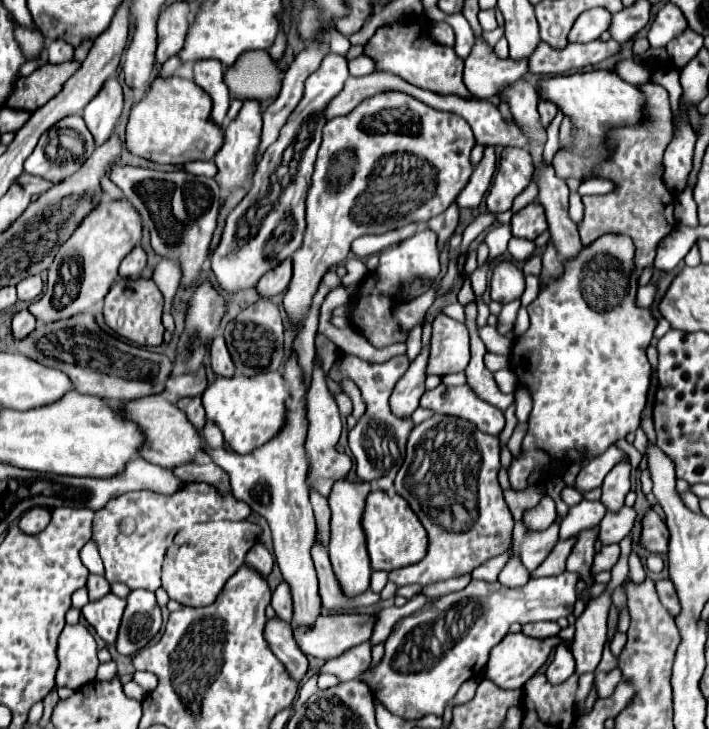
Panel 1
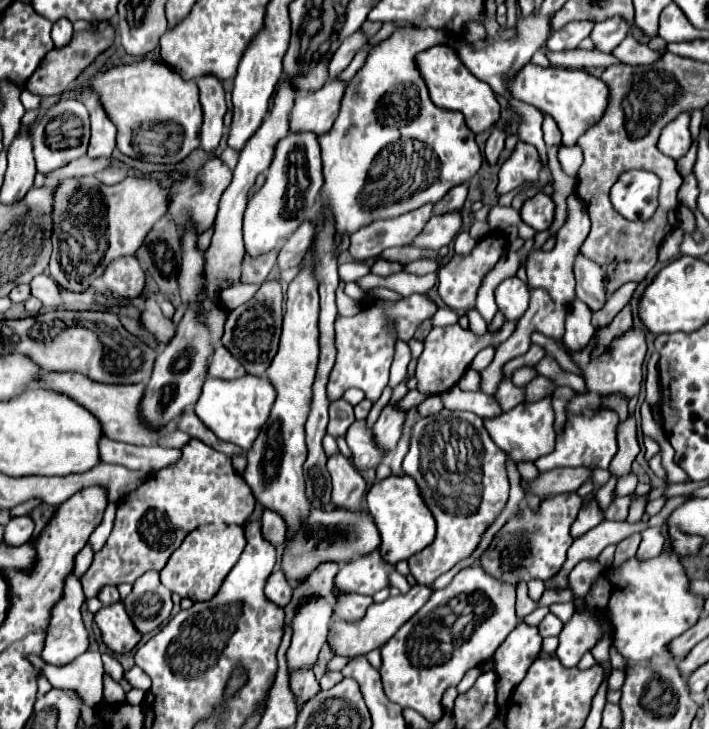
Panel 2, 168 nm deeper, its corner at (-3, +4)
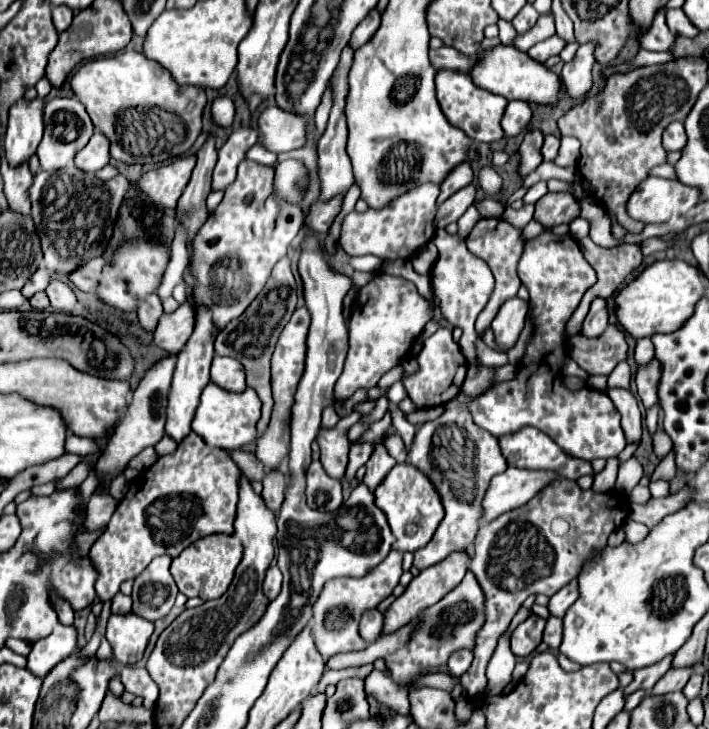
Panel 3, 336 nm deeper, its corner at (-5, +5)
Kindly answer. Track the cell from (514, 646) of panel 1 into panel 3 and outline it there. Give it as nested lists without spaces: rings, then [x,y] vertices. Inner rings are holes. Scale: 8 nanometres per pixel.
[[[534,613],[528,619],[524,619],[512,631],[512,637],[510,637],[512,653],[518,657],[528,657],[536,649],[536,645],[542,641],[544,627],[546,627],[546,619],[534,615]]]

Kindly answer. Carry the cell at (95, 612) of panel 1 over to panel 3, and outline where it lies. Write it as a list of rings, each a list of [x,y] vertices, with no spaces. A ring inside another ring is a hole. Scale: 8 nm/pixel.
[[[128,613],[128,615],[110,615],[106,625],[106,639],[112,645],[114,657],[122,665],[134,665],[142,659],[154,623]]]

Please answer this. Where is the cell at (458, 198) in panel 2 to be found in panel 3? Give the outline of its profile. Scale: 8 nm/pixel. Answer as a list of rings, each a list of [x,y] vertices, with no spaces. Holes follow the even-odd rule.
[[[462,161],[460,165],[456,165],[448,175],[446,179],[442,181],[440,185],[440,195],[438,195],[438,205],[444,203],[450,195],[454,195],[458,189],[466,187],[468,183],[472,183],[472,169],[470,169],[470,163],[468,161]]]

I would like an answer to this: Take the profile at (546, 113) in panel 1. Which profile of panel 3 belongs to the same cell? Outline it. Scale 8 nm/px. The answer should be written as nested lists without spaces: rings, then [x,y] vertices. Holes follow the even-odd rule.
[[[546,135],[544,145],[542,145],[542,159],[554,161],[556,155],[558,155],[558,147],[560,147],[560,139],[554,137],[554,135]]]

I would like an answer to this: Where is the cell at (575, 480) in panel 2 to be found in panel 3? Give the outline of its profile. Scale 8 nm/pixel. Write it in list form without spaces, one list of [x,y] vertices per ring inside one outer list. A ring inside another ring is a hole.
[[[508,467],[504,473],[496,475],[490,481],[486,497],[482,501],[482,517],[480,525],[490,523],[494,517],[518,509],[518,505],[526,505],[542,485],[548,485],[556,475],[550,471],[532,471]]]

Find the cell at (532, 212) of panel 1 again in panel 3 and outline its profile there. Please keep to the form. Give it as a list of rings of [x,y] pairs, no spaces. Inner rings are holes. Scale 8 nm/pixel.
[[[546,193],[534,211],[534,219],[546,229],[560,223],[572,223],[580,215],[580,201],[572,193]]]

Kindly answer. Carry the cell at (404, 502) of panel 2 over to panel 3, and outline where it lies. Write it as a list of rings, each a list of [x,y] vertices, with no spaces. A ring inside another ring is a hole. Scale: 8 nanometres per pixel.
[[[410,463],[394,465],[374,495],[376,495],[376,505],[386,513],[388,525],[396,537],[392,545],[394,549],[404,553],[428,545],[438,523],[444,517],[444,507],[440,495],[436,493],[436,487],[432,485],[432,481],[428,481],[428,477],[420,469],[416,469]]]

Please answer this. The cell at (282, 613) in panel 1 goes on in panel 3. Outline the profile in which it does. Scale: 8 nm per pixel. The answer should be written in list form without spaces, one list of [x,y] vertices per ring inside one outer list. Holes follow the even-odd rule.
[[[270,565],[268,571],[266,571],[266,579],[264,579],[264,585],[262,585],[262,591],[264,595],[272,601],[276,595],[278,595],[278,589],[282,585],[282,573],[276,565]]]

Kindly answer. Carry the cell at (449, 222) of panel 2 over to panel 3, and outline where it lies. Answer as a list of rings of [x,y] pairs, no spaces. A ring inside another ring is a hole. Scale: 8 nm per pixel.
[[[470,183],[464,189],[460,189],[458,193],[454,193],[450,199],[446,199],[440,207],[438,207],[438,215],[436,215],[436,227],[444,229],[446,225],[458,221],[458,217],[474,203],[476,199],[476,185]]]

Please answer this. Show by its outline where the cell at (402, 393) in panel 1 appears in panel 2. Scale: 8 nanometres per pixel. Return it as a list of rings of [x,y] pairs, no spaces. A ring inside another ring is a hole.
[[[398,402],[386,404],[378,422],[374,424],[374,434],[376,434],[376,442],[378,446],[382,446],[384,450],[388,450],[388,454],[394,452],[400,436],[402,436],[402,428],[406,422],[406,414],[408,410],[402,410],[398,406]]]

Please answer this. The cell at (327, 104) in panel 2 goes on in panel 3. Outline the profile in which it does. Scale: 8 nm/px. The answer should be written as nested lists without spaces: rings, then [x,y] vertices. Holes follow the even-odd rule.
[[[268,107],[258,117],[260,143],[272,153],[282,153],[290,149],[298,149],[302,145],[302,135],[306,135],[306,125],[298,121],[298,117],[290,117],[290,113],[282,113],[278,107]]]

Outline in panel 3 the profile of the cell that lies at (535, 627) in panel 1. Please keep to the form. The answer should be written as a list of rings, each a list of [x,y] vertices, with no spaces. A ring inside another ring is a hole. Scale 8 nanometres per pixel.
[[[548,617],[546,629],[544,629],[544,643],[552,649],[558,649],[562,643],[562,619]]]

